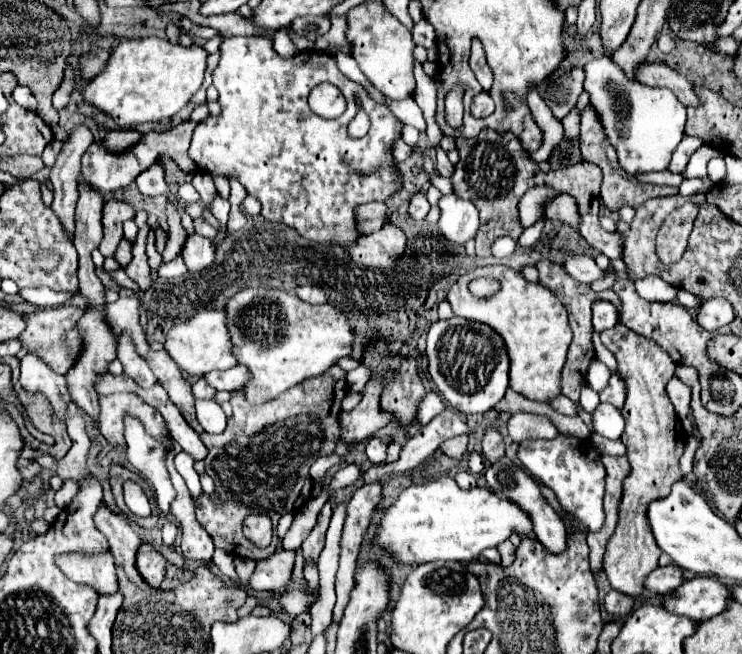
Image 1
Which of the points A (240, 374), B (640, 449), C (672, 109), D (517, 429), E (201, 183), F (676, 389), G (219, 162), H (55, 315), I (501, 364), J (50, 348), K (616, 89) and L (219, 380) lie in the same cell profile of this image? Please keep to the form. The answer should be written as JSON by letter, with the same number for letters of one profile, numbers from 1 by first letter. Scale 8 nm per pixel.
{"A":1,"B":2,"C":3,"D":4,"E":5,"F":6,"G":7,"H":8,"I":9,"J":8,"K":3,"L":1}

